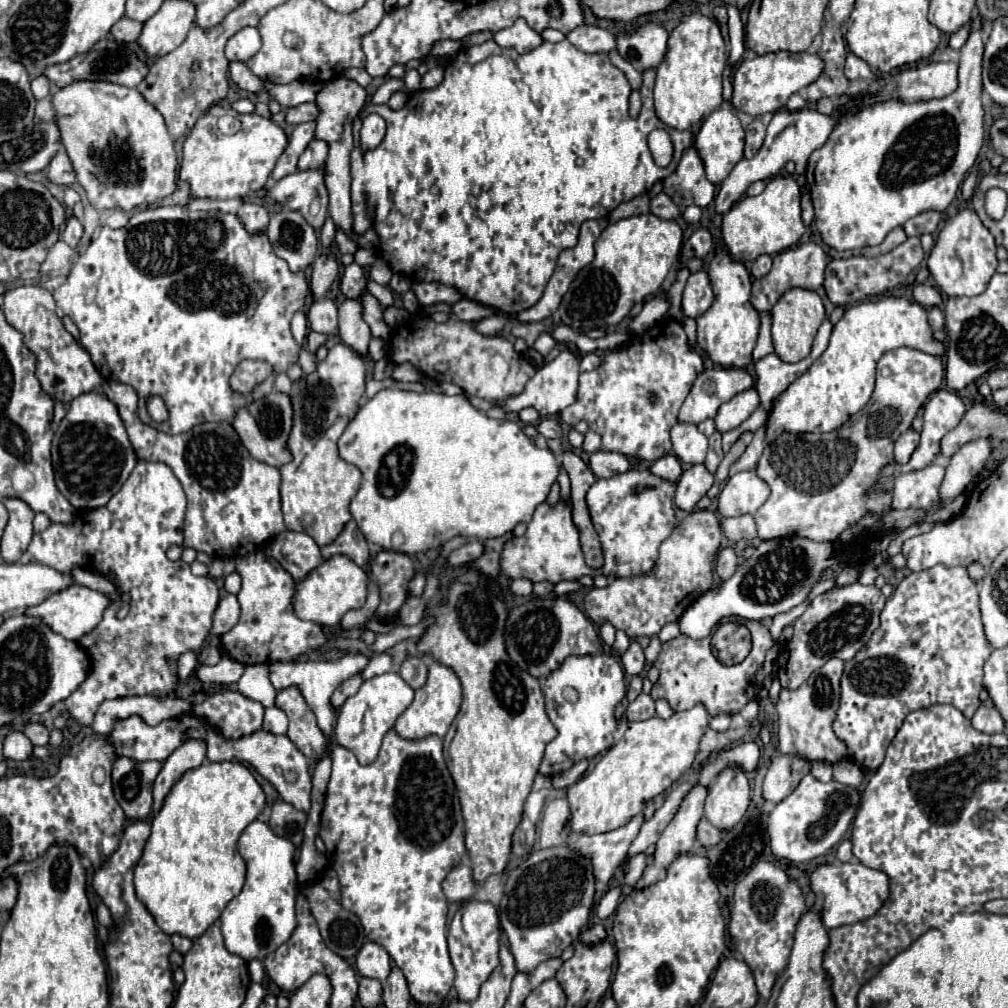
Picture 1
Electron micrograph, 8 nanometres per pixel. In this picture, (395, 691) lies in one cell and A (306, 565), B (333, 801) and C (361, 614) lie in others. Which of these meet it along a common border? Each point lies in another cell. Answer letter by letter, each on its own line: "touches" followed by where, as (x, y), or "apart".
A: apart
B: touches (356, 756)
C: apart

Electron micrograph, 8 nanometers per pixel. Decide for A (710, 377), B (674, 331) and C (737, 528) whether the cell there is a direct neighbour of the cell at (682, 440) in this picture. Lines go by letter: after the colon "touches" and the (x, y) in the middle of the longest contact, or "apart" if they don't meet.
A: touches (687, 423)
B: touches (669, 437)
C: apart

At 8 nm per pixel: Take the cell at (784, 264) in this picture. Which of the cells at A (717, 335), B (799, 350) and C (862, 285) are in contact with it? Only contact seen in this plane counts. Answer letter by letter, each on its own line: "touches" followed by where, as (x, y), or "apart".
A: touches (750, 300)
B: touches (790, 289)
C: touches (823, 274)

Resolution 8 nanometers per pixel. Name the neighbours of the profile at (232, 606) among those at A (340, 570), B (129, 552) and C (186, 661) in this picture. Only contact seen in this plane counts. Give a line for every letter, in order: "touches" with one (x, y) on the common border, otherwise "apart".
A: apart
B: touches (212, 615)
C: apart

